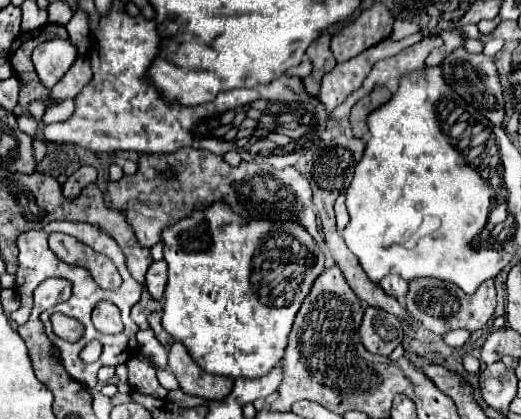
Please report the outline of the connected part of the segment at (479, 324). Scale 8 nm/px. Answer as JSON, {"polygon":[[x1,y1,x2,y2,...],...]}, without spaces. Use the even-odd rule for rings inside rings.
{"polygon":[[419,278,409,284,409,294,407,294,407,310,409,314,429,332,433,334,447,334,451,330,465,328,469,332,475,332,487,324,487,320,493,316,495,310,495,284,493,280,483,282,475,294,467,296,461,288,457,288,451,282,443,280,433,280,433,278]]}

